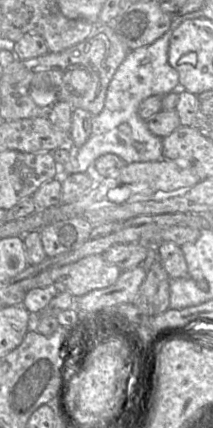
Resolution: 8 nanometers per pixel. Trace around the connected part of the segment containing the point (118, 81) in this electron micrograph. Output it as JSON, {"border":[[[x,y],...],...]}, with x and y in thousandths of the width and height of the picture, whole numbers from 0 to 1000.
{"border":[[[822,68],[695,107],[606,119],[512,194],[479,259],[432,273],[418,322],[380,343],[333,346],[333,369],[282,390],[277,411],[427,402],[441,376],[502,357],[554,362],[592,381],[765,369],[761,322],[700,306],[685,283],[648,269],[648,250],[714,222],[770,224],[845,208],[836,168],[789,145],[793,98]]]}

